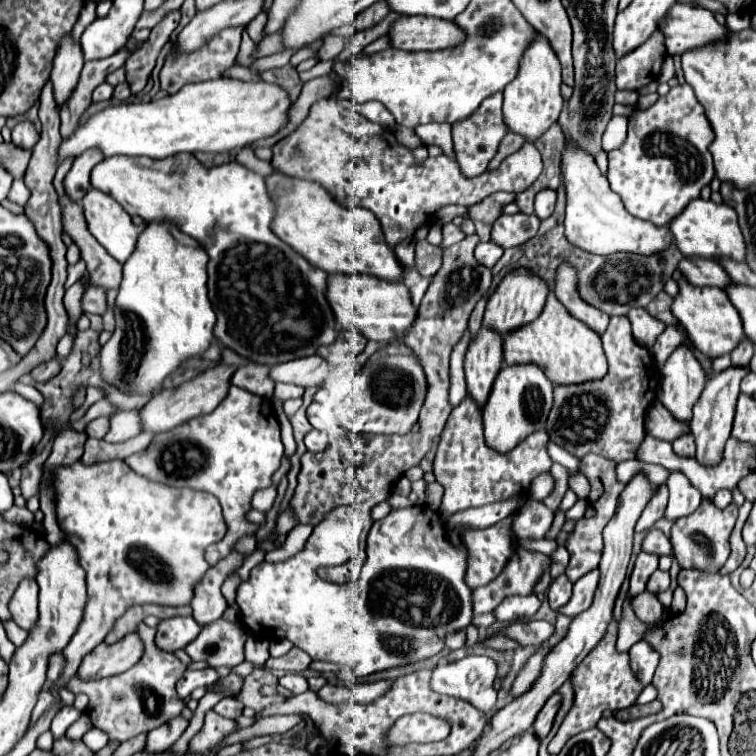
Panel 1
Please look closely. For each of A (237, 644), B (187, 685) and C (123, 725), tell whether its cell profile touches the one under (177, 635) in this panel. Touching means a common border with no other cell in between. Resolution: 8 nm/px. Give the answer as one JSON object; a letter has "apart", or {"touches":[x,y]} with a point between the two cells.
{"A":{"touches":[194,638]},"B":"apart","C":{"touches":[158,646]}}

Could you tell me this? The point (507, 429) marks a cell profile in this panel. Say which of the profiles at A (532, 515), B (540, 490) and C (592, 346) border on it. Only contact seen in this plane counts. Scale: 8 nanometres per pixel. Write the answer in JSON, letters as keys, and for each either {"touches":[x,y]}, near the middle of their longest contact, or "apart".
{"A":"apart","B":"apart","C":{"touches":[537,366]}}

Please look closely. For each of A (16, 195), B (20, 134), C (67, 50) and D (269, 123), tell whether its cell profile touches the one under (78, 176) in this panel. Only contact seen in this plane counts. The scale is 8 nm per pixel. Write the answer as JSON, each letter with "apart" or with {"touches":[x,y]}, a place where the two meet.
{"A":"apart","B":"apart","C":"apart","D":{"touches":[91,147]}}

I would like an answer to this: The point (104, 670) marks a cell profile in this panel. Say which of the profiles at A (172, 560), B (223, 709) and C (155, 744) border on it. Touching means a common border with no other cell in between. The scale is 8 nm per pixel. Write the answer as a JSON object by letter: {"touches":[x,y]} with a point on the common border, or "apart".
{"A":{"touches":[84,656]},"B":"apart","C":"apart"}

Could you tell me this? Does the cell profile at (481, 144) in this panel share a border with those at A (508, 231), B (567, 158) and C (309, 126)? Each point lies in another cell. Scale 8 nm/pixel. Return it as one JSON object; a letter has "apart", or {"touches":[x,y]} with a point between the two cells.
{"A":"apart","B":"apart","C":{"touches":[465,175]}}

